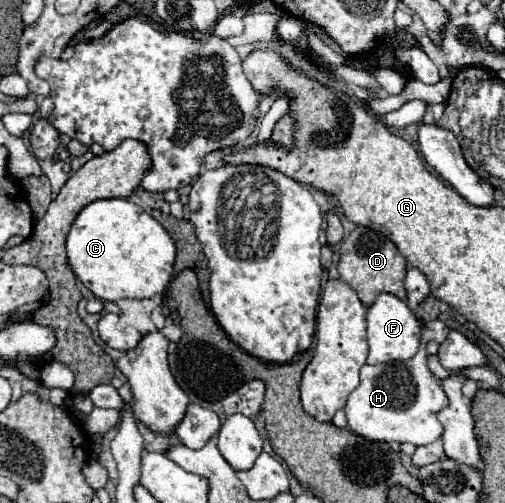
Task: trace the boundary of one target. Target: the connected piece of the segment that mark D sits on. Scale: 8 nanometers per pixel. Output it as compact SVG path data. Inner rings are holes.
M356 227L348 239L342 243L340 247L340 263L338 263L338 271L340 271L340 279L346 281L360 297L360 301L370 307L374 303L374 299L380 293L390 293L396 295L398 299L406 301L406 289L404 289L404 277L406 277L406 259L400 255L400 251L396 249L396 245L366 227Z

